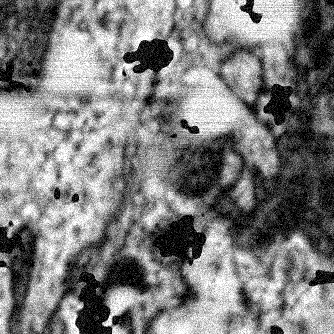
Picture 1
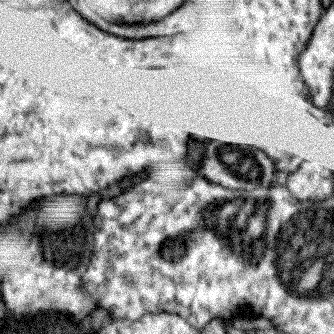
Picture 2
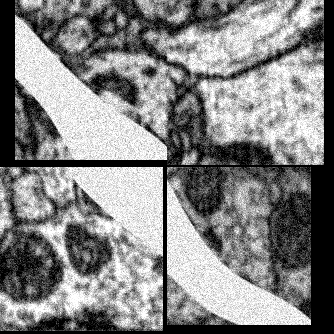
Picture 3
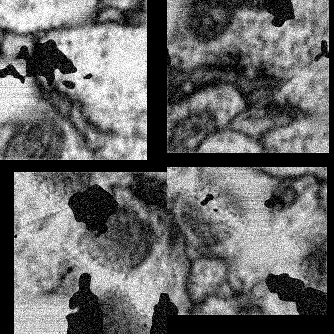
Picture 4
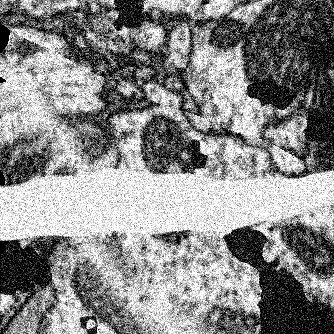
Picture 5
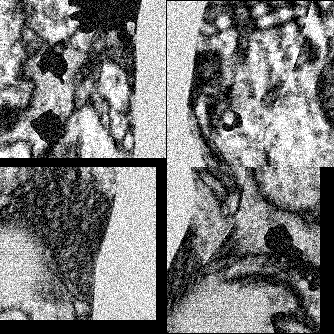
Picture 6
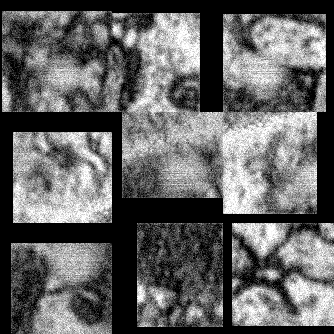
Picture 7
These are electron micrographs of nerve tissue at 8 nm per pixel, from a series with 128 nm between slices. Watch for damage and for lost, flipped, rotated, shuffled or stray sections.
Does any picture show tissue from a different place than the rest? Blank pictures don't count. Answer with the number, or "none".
1

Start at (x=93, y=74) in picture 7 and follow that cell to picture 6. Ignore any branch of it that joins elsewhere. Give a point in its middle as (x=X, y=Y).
(x=113, y=85)

